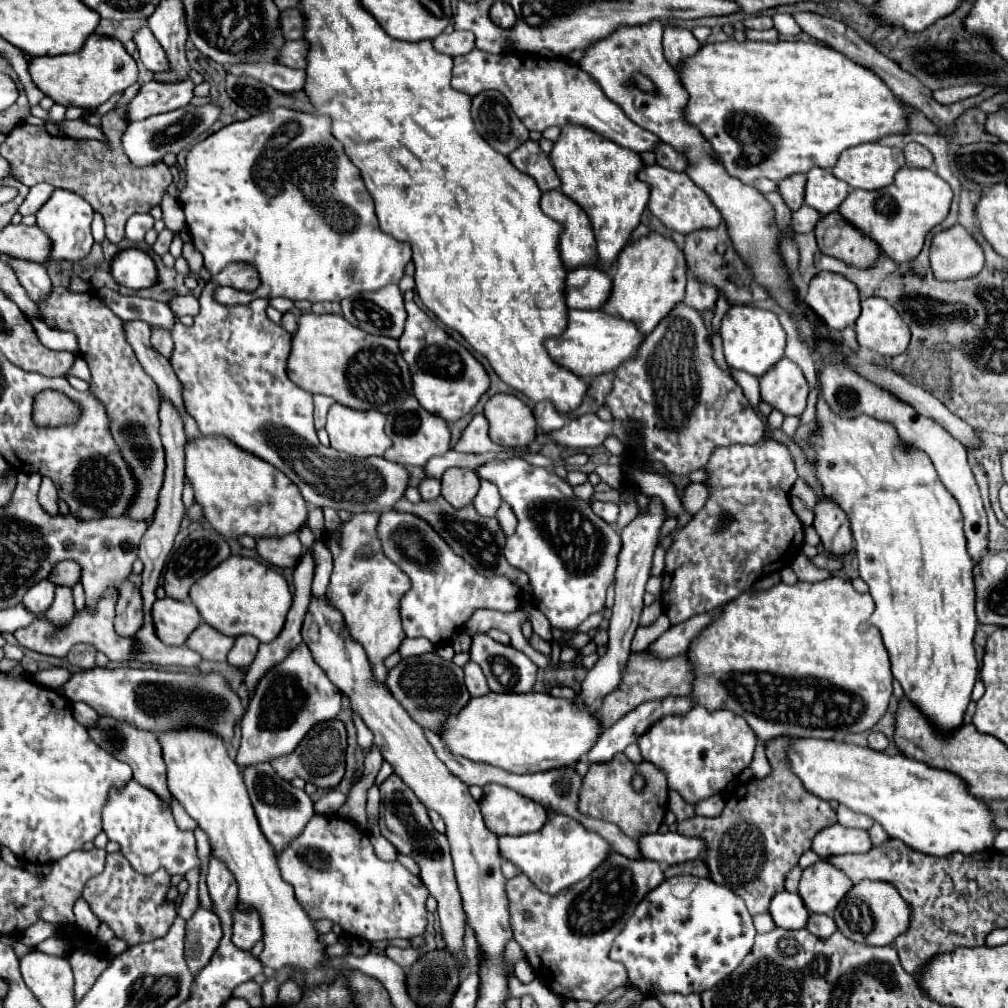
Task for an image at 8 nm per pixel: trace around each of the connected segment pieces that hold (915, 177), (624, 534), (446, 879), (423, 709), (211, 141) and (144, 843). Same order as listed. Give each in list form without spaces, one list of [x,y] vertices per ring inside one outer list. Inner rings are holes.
[[[902,167],[896,173],[894,183],[884,189],[852,189],[852,193],[848,193],[848,197],[844,199],[844,205],[840,205],[838,213],[864,235],[872,237],[890,259],[894,259],[896,263],[904,263],[912,261],[920,253],[928,231],[946,219],[950,201],[950,185],[936,173],[932,173],[930,169]]]
[[[650,497],[646,511],[636,515],[636,519],[620,531],[622,551],[620,551],[618,569],[616,569],[616,603],[612,607],[612,619],[610,619],[610,627],[608,627],[608,635],[610,635],[608,651],[588,671],[588,675],[586,675],[584,683],[582,683],[582,693],[578,695],[578,701],[584,701],[590,707],[594,707],[600,699],[604,699],[604,695],[612,693],[620,683],[624,663],[626,663],[626,659],[630,655],[630,641],[632,641],[634,631],[638,627],[640,613],[644,609],[644,603],[642,603],[644,585],[646,585],[646,581],[650,577],[648,573],[650,573],[650,565],[652,565],[652,553],[654,553],[654,549],[658,545],[658,537],[660,537],[660,529],[664,525],[664,519],[666,519],[666,507],[664,507],[662,499],[660,497]]]
[[[392,773],[380,785],[380,795],[382,795],[382,821],[386,823],[388,831],[394,835],[394,837],[390,837],[392,845],[400,853],[412,857],[420,865],[420,879],[428,887],[430,895],[438,901],[438,917],[440,917],[440,927],[442,927],[446,947],[460,961],[466,961],[464,943],[462,943],[466,915],[462,909],[462,897],[460,897],[456,879],[450,883],[450,875],[454,875],[454,869],[452,869],[452,857],[450,857],[446,835],[438,833],[432,827],[426,807],[420,803],[420,799],[416,799],[416,793],[412,793],[412,789],[408,789],[408,785],[404,785],[404,781],[400,781],[400,777],[396,777],[396,773]]]
[[[436,653],[402,659],[388,673],[386,685],[388,685],[390,693],[396,697],[396,701],[400,701],[400,705],[404,705],[408,715],[420,727],[432,729],[436,733],[442,731],[448,717],[460,713],[460,709],[464,709],[464,705],[472,699],[468,693],[468,687],[464,685],[462,667],[458,667],[452,661],[442,661],[442,657],[438,657]]]
[[[278,107],[274,111],[254,115],[254,117],[246,119],[246,121],[236,121],[236,123],[226,125],[220,131],[212,133],[204,141],[196,143],[188,151],[188,155],[186,155],[186,169],[184,169],[184,173],[186,173],[186,185],[180,191],[178,203],[180,203],[180,207],[182,207],[184,215],[186,215],[186,229],[190,233],[190,237],[192,237],[192,243],[204,255],[204,267],[210,271],[210,275],[220,273],[232,261],[252,263],[258,269],[258,273],[260,273],[260,287],[254,293],[244,293],[244,291],[234,289],[234,287],[220,287],[220,289],[216,289],[216,301],[220,301],[220,305],[222,303],[224,305],[244,305],[244,303],[250,303],[250,301],[254,301],[258,297],[266,297],[266,299],[286,297],[286,299],[292,299],[292,301],[306,299],[310,303],[342,301],[342,299],[352,297],[352,295],[362,293],[362,291],[376,291],[376,289],[382,289],[384,285],[398,283],[402,279],[402,275],[404,275],[406,263],[412,259],[412,251],[410,251],[408,243],[396,241],[394,237],[390,237],[390,235],[380,231],[378,219],[376,219],[376,213],[374,213],[372,197],[370,197],[370,193],[364,187],[360,171],[356,169],[356,165],[352,165],[352,161],[344,153],[344,145],[340,145],[340,141],[336,141],[336,137],[332,137],[332,121],[330,121],[330,117]]]
[[[130,781],[120,793],[110,793],[102,821],[108,839],[120,843],[122,855],[138,873],[150,875],[164,867],[172,875],[186,875],[186,871],[200,865],[194,849],[194,833],[180,831],[174,823],[172,813],[160,809],[160,799],[156,797],[156,793],[142,785],[136,785],[136,781]]]

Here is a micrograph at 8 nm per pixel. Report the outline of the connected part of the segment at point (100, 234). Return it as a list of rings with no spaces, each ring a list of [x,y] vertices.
[[[94,215],[94,221],[92,221],[92,235],[94,235],[94,241],[96,243],[102,243],[106,239],[106,233],[104,233],[104,219],[100,215]]]

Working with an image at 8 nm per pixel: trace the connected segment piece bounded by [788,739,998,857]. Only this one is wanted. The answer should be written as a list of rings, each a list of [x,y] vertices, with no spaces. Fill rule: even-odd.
[[[798,739],[792,749],[788,751],[792,771],[804,781],[804,787],[818,795],[824,801],[838,801],[848,805],[856,813],[864,813],[872,817],[876,823],[884,827],[884,831],[904,841],[908,847],[934,855],[934,857],[948,857],[952,853],[972,855],[982,853],[994,845],[998,835],[998,827],[994,823],[994,815],[990,805],[978,797],[972,797],[968,789],[964,789],[964,781],[954,773],[932,769],[926,763],[916,759],[908,759],[900,753],[880,753],[856,745],[846,745],[838,741],[822,741],[822,739]]]

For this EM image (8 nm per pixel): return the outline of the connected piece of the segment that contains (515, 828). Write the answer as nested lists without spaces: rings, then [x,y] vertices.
[[[496,783],[484,787],[480,809],[484,823],[498,837],[534,833],[548,819],[542,805],[536,805],[536,801]]]

